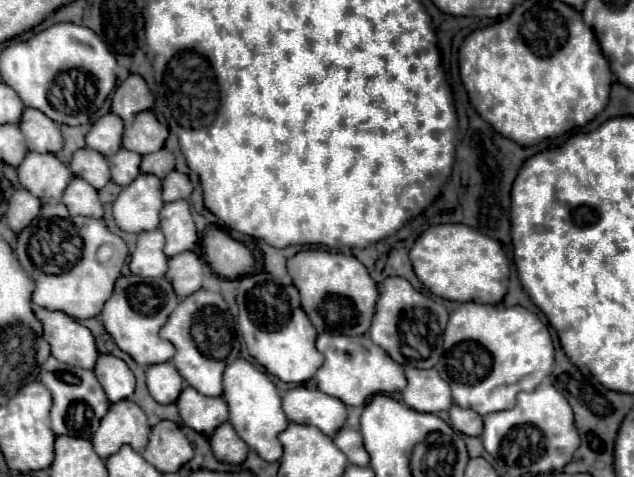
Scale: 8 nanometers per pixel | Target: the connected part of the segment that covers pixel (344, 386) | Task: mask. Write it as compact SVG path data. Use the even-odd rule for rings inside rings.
M321 333L317 337L317 349L325 357L315 375L317 387L331 397L341 399L345 405L363 405L377 393L397 393L403 391L403 387L407 385L403 367L399 367L399 363L395 363L379 345L371 343L367 335L347 337Z

